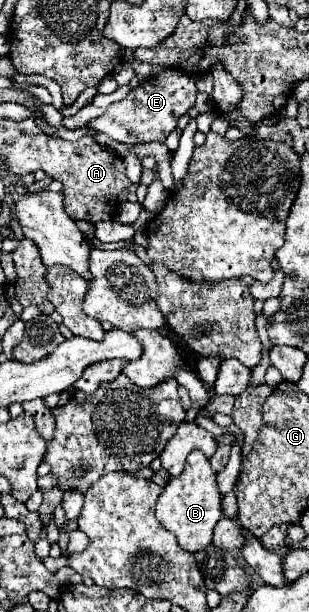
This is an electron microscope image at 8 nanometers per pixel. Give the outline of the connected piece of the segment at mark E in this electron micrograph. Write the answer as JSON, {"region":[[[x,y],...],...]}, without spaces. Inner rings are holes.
{"region":[[[163,70],[149,82],[133,88],[123,100],[113,102],[107,112],[87,124],[95,132],[103,132],[117,142],[163,142],[175,128],[177,120],[195,104],[195,82],[181,70]]]}

